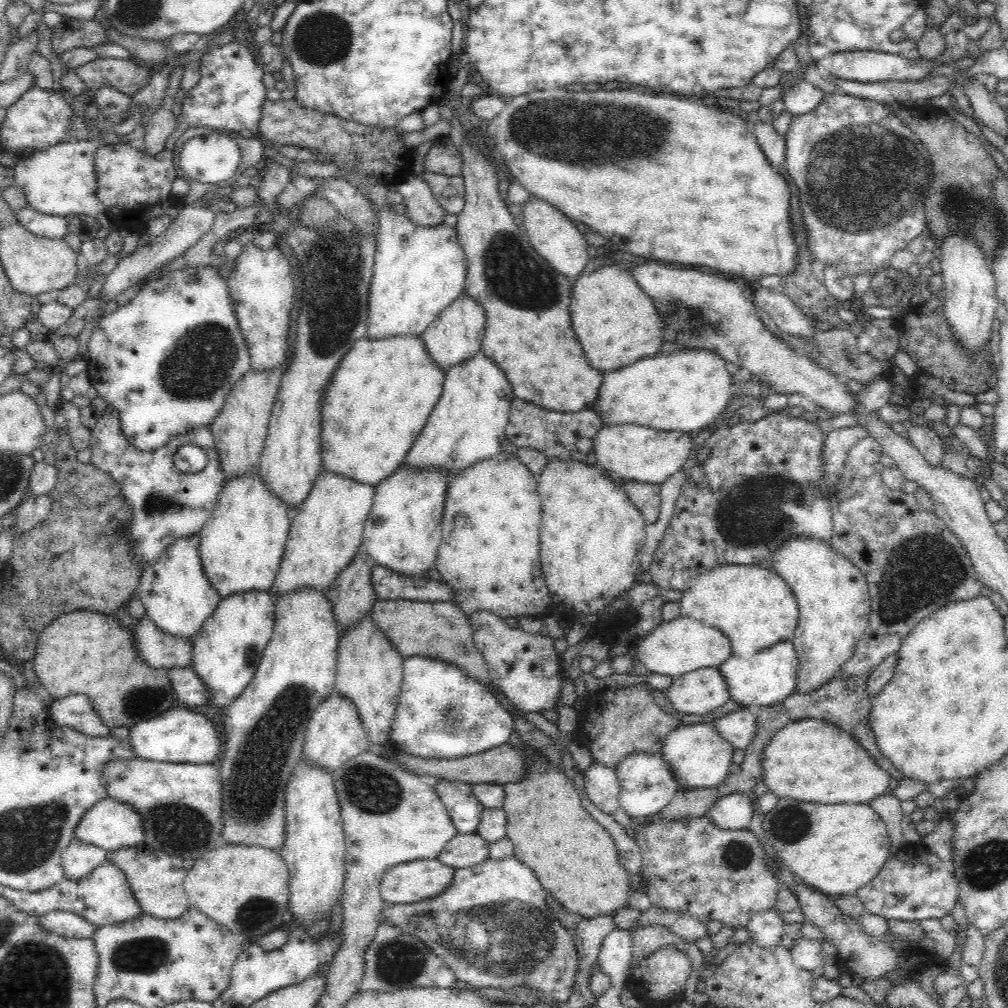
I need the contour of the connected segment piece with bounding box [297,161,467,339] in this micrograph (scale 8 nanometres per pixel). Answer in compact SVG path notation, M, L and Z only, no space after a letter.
M298 162L297 171L307 177L346 179L376 206L380 232L370 278L368 322L364 337L420 336L453 300L461 296L465 288L467 263L455 228L442 224L427 228L412 223L408 217L391 210L384 198L392 186L375 182L373 178L357 172L342 170L334 163Z

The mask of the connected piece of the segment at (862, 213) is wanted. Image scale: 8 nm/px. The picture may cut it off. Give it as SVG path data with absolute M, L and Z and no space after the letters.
M823 93L822 100L810 112L791 116L788 131L784 136L784 142L784 168L787 169L789 178L794 181L799 192L799 208L804 222L804 231L811 262L817 263L818 261L823 263L822 267L836 267L843 274L850 275L852 278L863 273L868 273L868 275L872 276L874 273L884 272L886 268L890 268L892 256L898 250L907 249L911 241L921 235L926 235L927 218L926 214L924 214L924 208L922 208L924 206L922 200L926 196L920 196L920 194L924 194L930 188L933 180L934 171L932 170L931 154L922 144L922 141L916 138L912 129L902 123L902 119L894 111L893 105L886 107L875 100L855 97L846 93Z

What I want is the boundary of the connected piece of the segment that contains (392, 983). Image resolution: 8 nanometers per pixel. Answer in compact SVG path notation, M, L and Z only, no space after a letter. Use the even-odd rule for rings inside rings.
M381 921L377 926L376 934L363 957L364 978L357 992L368 992L368 990L394 992L412 987L454 988L457 982L454 971L422 941L410 933L402 933L400 929L386 921Z

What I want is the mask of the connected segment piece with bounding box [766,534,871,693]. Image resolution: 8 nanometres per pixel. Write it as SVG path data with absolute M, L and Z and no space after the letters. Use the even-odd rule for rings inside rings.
M803 534L782 542L766 565L788 583L796 597L799 616L792 638L799 662L796 690L810 692L834 678L868 628L871 594L866 577L830 543Z

